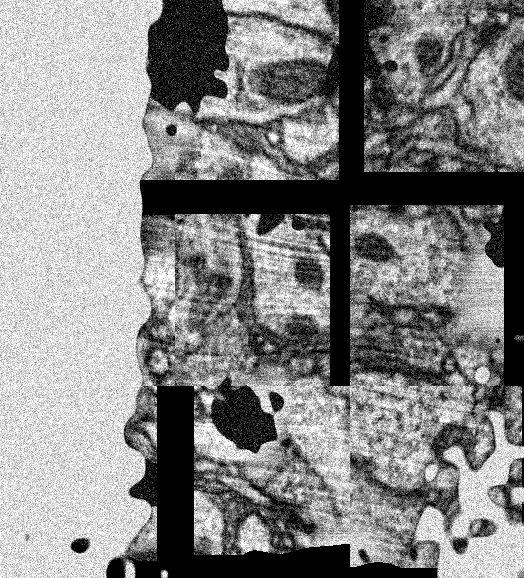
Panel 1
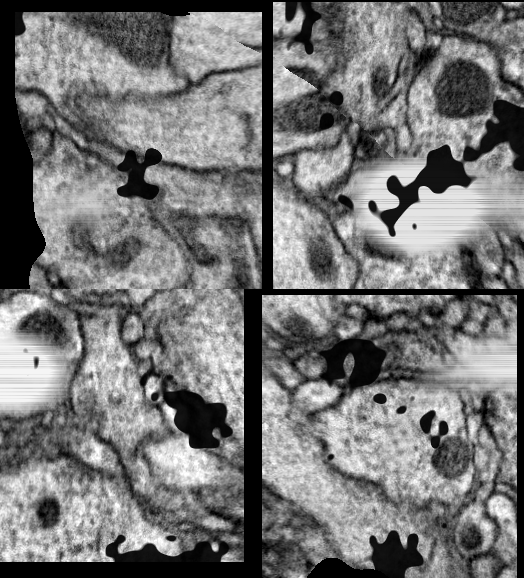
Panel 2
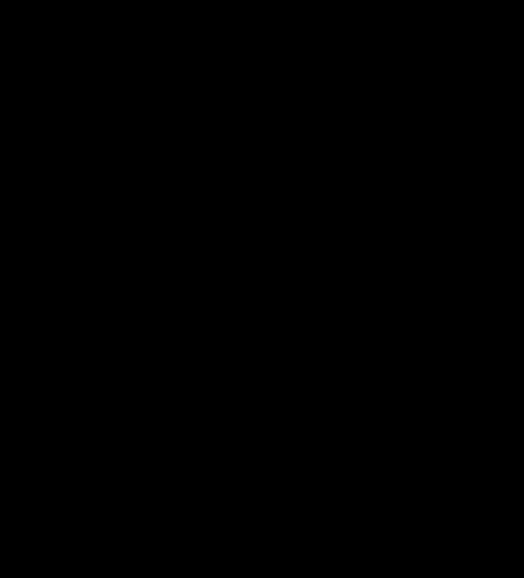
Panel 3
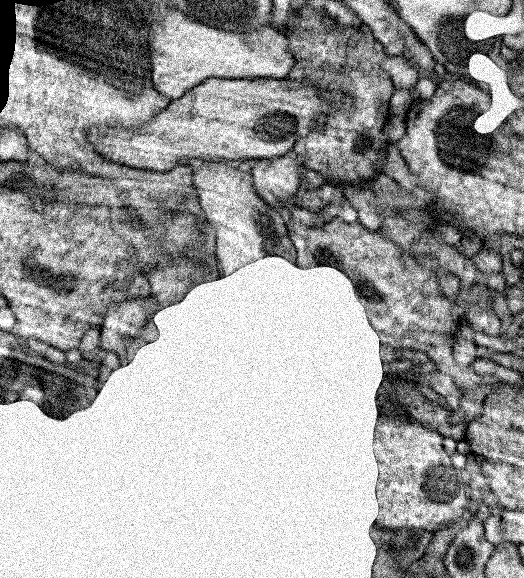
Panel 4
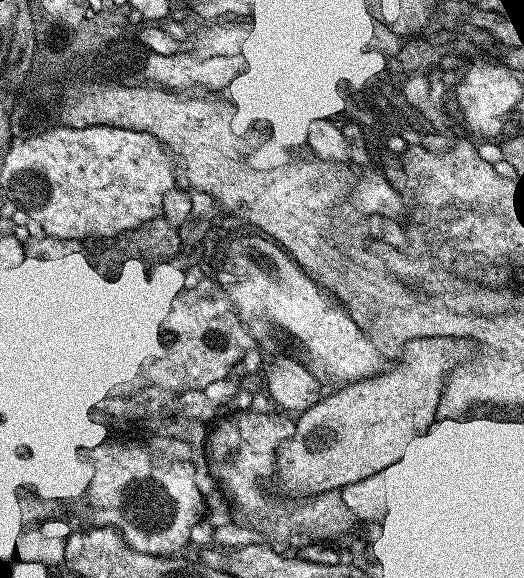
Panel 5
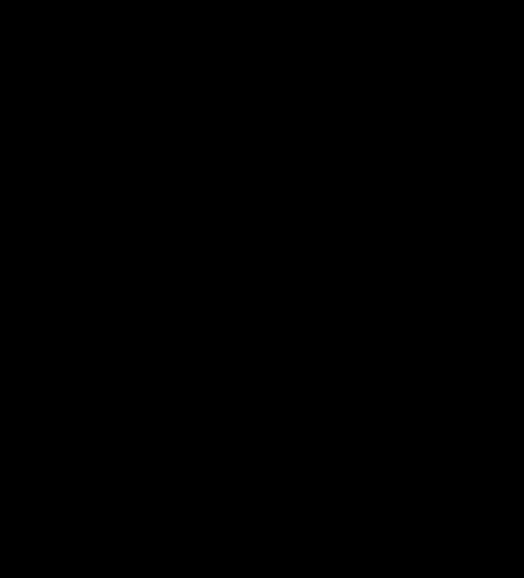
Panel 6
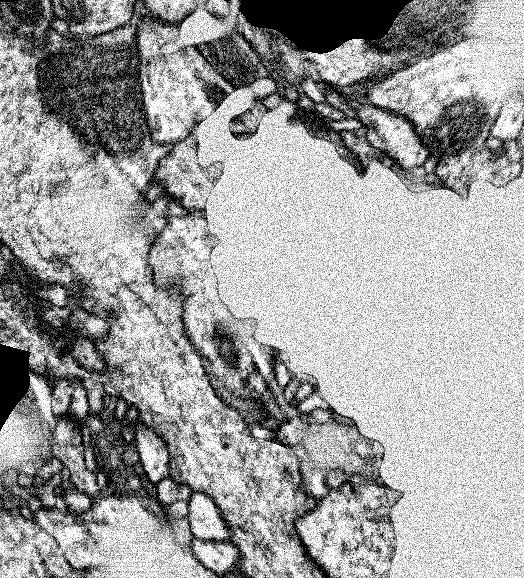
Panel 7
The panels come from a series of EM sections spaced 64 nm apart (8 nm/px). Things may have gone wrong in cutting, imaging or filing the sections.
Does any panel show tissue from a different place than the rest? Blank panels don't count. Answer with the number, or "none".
none

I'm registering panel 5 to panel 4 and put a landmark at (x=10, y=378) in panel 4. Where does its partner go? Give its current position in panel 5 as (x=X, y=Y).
(x=447, y=101)

